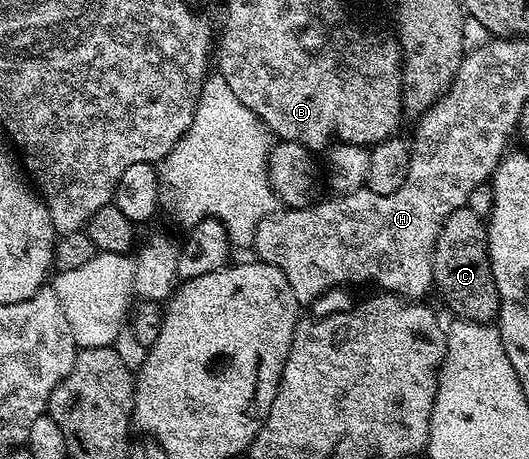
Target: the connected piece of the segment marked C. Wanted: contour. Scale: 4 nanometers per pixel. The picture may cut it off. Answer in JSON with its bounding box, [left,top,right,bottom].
[431,208,499,326]

